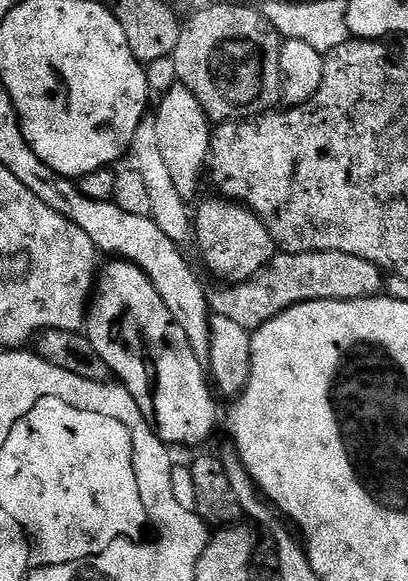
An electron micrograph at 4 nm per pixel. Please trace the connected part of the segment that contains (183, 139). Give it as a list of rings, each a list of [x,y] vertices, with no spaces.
[[[178,84],[170,88],[159,101],[160,107],[154,110],[154,117],[158,124],[158,141],[162,147],[162,156],[178,192],[186,200],[192,200],[200,190],[200,181],[203,180],[204,174],[206,175],[208,155],[212,152],[213,127],[202,104],[198,104],[194,92],[190,92],[185,86]]]

